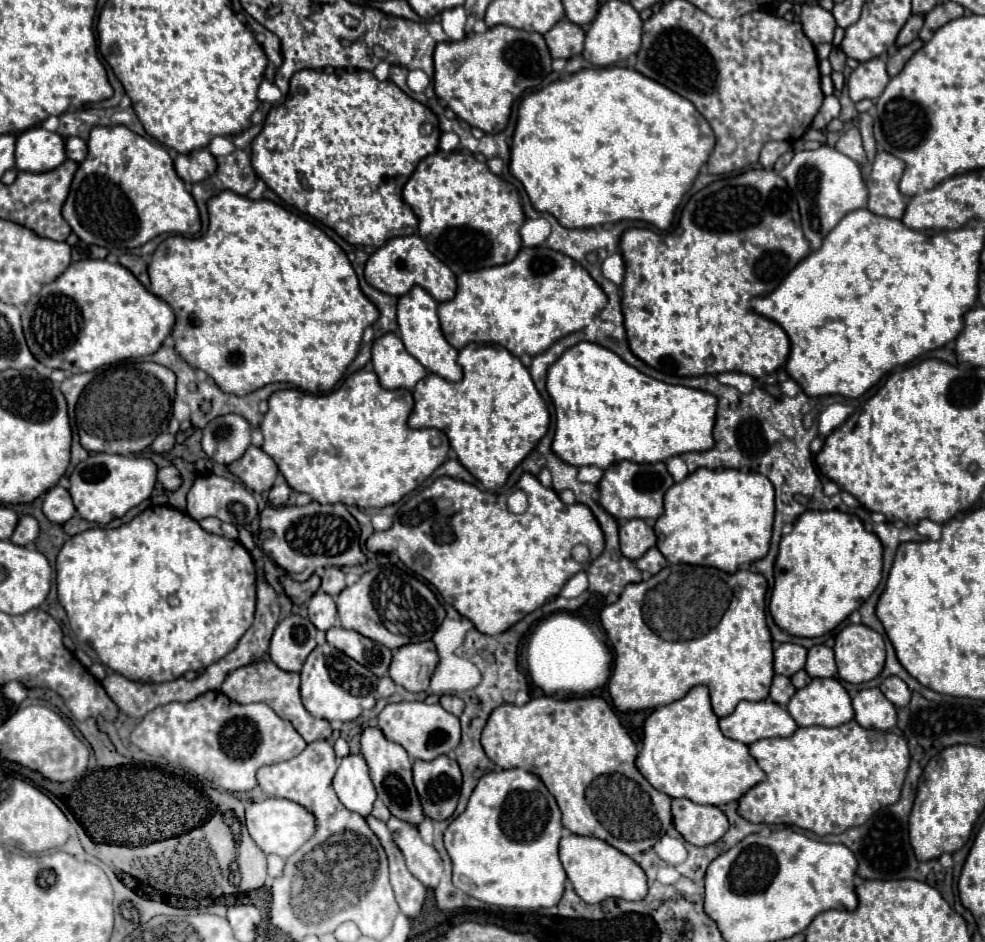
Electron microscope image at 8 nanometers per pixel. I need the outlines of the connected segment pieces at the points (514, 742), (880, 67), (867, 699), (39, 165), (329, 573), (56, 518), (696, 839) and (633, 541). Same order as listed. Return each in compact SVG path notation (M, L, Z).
M541 696L541 698L533 698L531 702L527 702L525 706L515 706L515 704L503 704L499 708L493 710L493 714L487 720L487 726L483 730L481 736L481 744L485 748L485 754L499 766L499 768L523 768L535 776L539 776L545 786L549 788L549 792L555 796L561 814L563 814L563 826L569 828L573 834L579 836L595 836L599 840L605 840L607 844L615 846L617 850L621 850L627 856L633 856L637 852L645 852L649 848L655 846L655 842L659 840L659 836L663 836L667 832L667 828L671 826L671 798L659 790L655 790L645 778L643 774L637 770L635 766L635 758L637 758L637 746L631 740L631 736L627 734L627 730L621 726L619 718L615 716L615 712L611 710L611 706L599 698L599 696L587 696L587 698L569 698L569 700L555 700L551 696Z
M881 58L861 62L847 80L849 96L853 102L859 102L863 98L873 100L883 92L887 82L889 82L889 76L885 70L885 62Z
M879 688L861 690L853 698L853 710L855 710L855 720L863 728L889 730L897 724L897 710L883 696L883 692Z
M37 126L19 134L15 148L17 170L39 174L61 166L65 160L65 140L57 132Z
M325 568L321 590L325 590L329 596L337 596L345 586L345 574L341 572L341 568Z
M53 486L45 498L43 498L43 514L55 522L55 524L65 524L67 520L71 520L75 516L75 504L71 500L71 494L61 488L61 486Z
M687 798L673 800L677 832L693 846L715 844L729 828L727 816L717 806L701 806Z
M645 520L623 522L619 528L619 538L621 538L621 552L629 560L637 560L657 542L653 526L649 526Z

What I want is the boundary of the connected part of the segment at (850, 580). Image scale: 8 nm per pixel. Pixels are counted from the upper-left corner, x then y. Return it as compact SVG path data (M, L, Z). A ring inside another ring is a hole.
M839 510L805 512L797 518L793 530L781 538L779 554L775 560L775 586L771 592L769 612L775 624L793 636L823 636L835 630L845 618L849 618L851 612L859 610L859 606L873 594L881 582L881 566L881 540L873 532L867 532L855 514L845 514Z

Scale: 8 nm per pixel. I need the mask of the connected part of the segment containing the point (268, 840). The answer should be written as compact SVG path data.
M267 798L247 804L247 828L251 838L265 854L289 858L315 834L315 816L297 802L285 798Z

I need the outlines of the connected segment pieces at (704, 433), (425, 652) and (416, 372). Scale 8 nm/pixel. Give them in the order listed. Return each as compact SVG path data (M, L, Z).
M579 342L561 354L547 372L547 390L555 402L555 438L553 452L571 466L597 466L607 470L613 462L631 460L637 464L665 462L685 452L703 452L715 446L713 426L717 398L705 390L673 386L655 380L623 362L615 352L593 344Z
M431 640L407 644L395 650L389 666L389 676L395 684L409 692L423 692L429 688L437 664L439 654Z
M393 332L373 342L373 366L379 376L379 384L387 390L413 390L415 384L427 376L423 364L405 350L401 338Z

